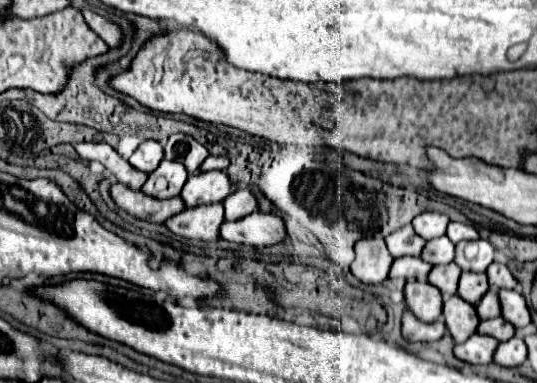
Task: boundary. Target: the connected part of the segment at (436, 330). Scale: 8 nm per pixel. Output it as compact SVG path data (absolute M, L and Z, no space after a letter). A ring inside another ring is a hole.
M409 310L403 312L401 318L401 330L403 330L403 338L409 342L435 342L445 334L445 322L437 320L437 322L421 322L419 318L415 318Z

